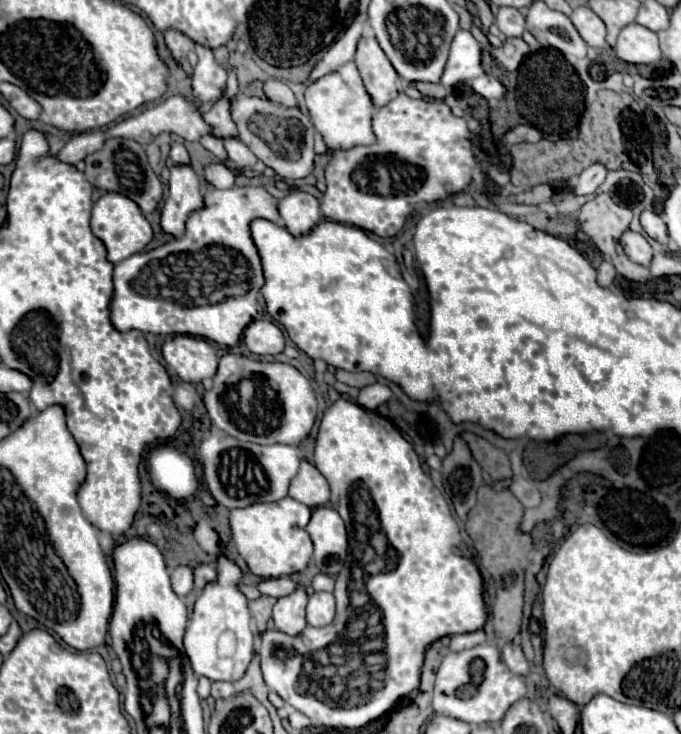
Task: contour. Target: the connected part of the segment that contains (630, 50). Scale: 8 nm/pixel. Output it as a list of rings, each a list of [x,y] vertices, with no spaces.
[[[629,24],[617,38],[615,54],[629,64],[655,64],[661,60],[657,34],[641,24]]]

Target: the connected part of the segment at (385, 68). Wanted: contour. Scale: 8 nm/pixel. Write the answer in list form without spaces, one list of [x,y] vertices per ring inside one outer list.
[[[363,36],[357,46],[355,64],[361,72],[361,78],[365,82],[367,92],[373,98],[375,106],[385,106],[391,102],[399,92],[405,90],[405,82],[399,78],[391,62],[387,60],[385,52],[381,50],[375,36]]]

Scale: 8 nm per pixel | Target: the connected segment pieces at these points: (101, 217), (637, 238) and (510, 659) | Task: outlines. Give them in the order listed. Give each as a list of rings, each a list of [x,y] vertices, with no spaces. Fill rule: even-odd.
[[[105,192],[95,202],[93,212],[91,212],[91,230],[97,238],[101,238],[105,242],[107,258],[113,264],[129,258],[131,254],[141,252],[153,238],[151,224],[147,222],[147,218],[139,210],[139,206],[135,202],[131,202],[131,198],[123,198],[123,194],[111,194],[111,192]]]
[[[623,232],[621,236],[621,246],[625,250],[625,254],[631,258],[631,262],[641,264],[641,266],[649,266],[651,258],[653,258],[653,248],[651,244],[637,232]]]
[[[511,642],[511,644],[505,644],[503,650],[501,650],[501,658],[505,662],[505,666],[517,674],[517,676],[527,676],[529,674],[529,662],[525,660],[523,656],[523,650],[517,642]]]

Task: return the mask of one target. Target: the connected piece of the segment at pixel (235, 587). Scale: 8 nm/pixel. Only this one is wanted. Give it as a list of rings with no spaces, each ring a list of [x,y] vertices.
[[[217,558],[219,576],[217,582],[207,584],[195,602],[195,612],[185,630],[185,654],[197,676],[205,676],[211,682],[235,682],[245,676],[245,670],[255,656],[257,634],[251,626],[247,598],[241,594],[241,570],[227,558]]]

